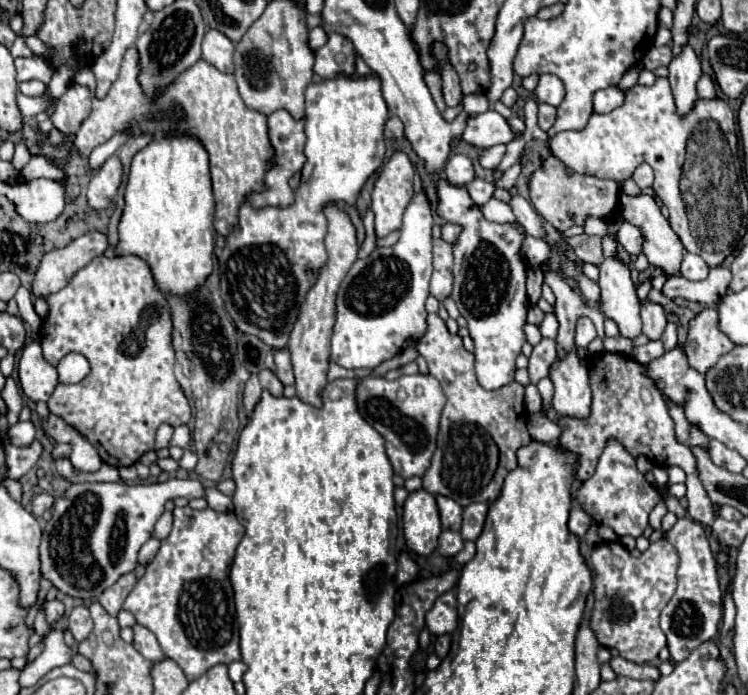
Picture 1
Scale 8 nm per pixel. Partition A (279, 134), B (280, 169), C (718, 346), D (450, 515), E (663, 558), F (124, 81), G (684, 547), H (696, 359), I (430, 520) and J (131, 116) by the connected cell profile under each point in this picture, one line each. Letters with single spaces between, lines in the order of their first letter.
A B
C H
D
E
F J
G
I

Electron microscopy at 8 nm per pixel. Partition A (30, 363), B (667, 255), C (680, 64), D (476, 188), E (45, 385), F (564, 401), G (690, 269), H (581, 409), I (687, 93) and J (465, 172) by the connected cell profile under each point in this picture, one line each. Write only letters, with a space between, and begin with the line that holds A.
A E
B
C I
D
F H
G
J

